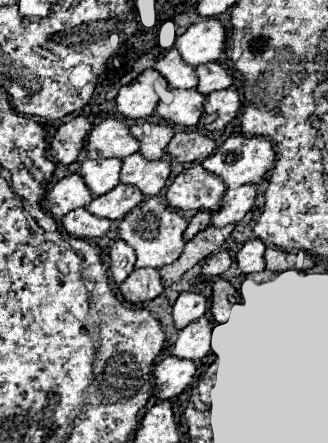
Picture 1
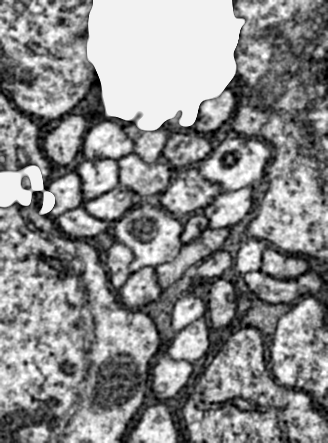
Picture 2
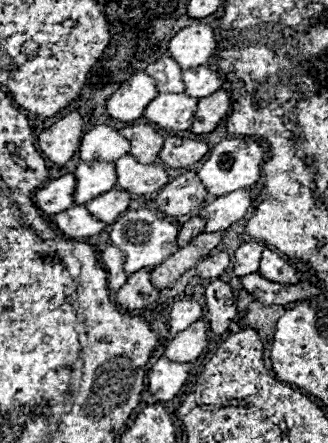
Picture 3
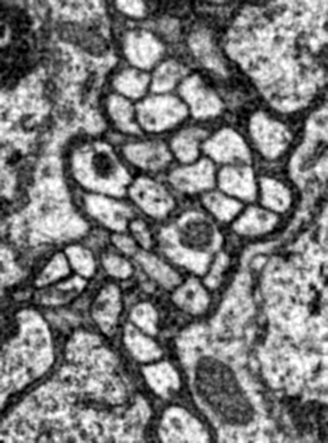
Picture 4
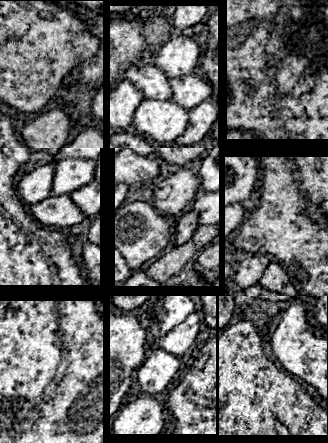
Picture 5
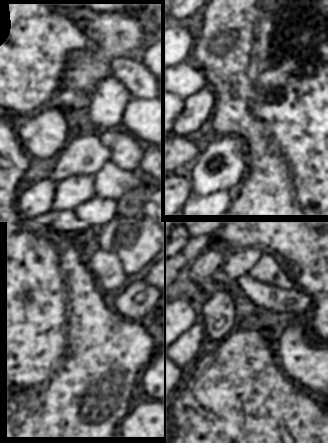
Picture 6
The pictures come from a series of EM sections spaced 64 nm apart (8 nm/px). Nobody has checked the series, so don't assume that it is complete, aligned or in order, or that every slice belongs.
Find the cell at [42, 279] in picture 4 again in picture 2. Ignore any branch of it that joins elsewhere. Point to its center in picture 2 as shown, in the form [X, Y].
[283, 267]

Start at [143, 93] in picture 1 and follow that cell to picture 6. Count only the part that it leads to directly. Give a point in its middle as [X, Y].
[109, 103]

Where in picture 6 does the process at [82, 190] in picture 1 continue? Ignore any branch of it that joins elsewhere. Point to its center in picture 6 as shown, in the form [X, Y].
[40, 198]

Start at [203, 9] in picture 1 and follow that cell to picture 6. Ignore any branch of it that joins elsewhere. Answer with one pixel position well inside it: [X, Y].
[187, 4]

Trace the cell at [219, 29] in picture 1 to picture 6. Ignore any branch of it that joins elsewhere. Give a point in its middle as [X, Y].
[171, 47]

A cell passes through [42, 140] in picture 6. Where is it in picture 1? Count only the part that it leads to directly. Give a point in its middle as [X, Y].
[65, 146]

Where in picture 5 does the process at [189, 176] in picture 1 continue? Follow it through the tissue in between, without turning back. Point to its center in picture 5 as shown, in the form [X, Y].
[174, 192]

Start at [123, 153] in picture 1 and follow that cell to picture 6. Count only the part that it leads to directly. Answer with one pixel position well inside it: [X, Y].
[87, 155]

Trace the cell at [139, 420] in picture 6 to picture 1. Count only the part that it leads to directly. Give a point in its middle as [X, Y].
[158, 437]

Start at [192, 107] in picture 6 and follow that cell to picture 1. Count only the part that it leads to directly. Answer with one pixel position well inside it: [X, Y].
[221, 107]

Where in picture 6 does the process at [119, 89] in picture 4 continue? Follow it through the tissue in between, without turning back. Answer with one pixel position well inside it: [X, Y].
[184, 80]

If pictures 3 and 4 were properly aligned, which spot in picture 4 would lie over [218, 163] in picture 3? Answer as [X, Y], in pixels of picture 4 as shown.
[109, 163]

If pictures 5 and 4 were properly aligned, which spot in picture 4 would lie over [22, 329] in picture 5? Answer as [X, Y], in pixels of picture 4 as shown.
[299, 324]

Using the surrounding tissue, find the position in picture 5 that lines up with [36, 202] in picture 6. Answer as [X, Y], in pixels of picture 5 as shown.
[30, 188]

